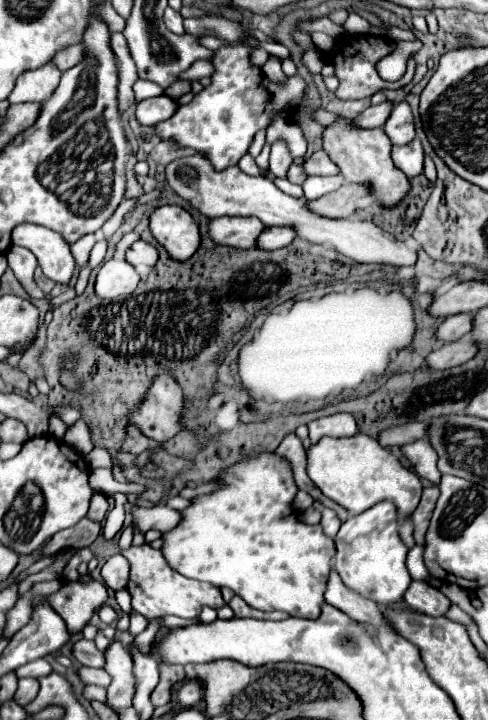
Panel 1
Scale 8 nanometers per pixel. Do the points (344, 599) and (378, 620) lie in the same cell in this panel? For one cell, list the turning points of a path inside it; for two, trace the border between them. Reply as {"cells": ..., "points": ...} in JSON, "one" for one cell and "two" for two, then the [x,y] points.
{"cells":"one","points":[[361,608]]}

